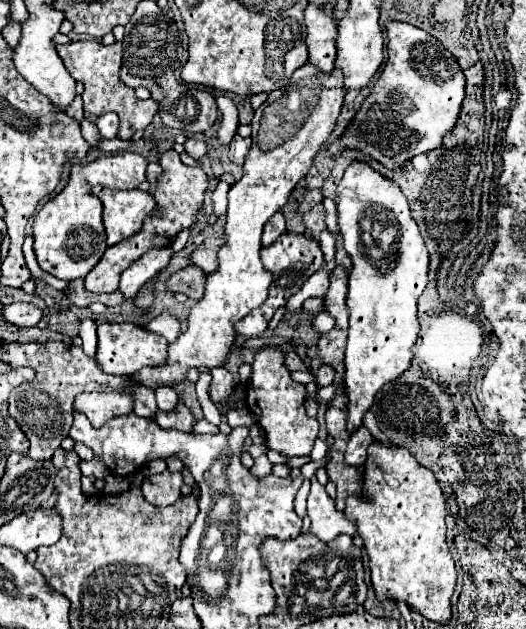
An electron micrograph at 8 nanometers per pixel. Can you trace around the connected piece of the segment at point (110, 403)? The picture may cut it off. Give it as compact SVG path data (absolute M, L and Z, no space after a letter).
M86 392L86 394L76 396L74 408L86 414L88 420L94 422L94 428L98 428L114 416L128 414L132 410L132 402L134 398L130 392L110 392L110 394Z

